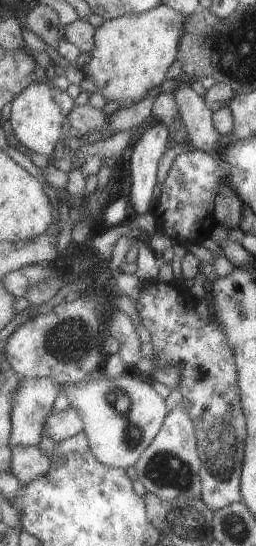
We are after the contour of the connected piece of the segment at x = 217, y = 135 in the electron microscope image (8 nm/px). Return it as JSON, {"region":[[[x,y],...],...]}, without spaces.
{"region":[[[182,70],[172,81],[174,85],[172,95],[174,101],[180,105],[178,113],[182,118],[182,124],[189,130],[192,147],[206,152],[221,149],[224,135],[214,126],[215,112],[208,106],[203,96],[192,88],[193,80]]]}

